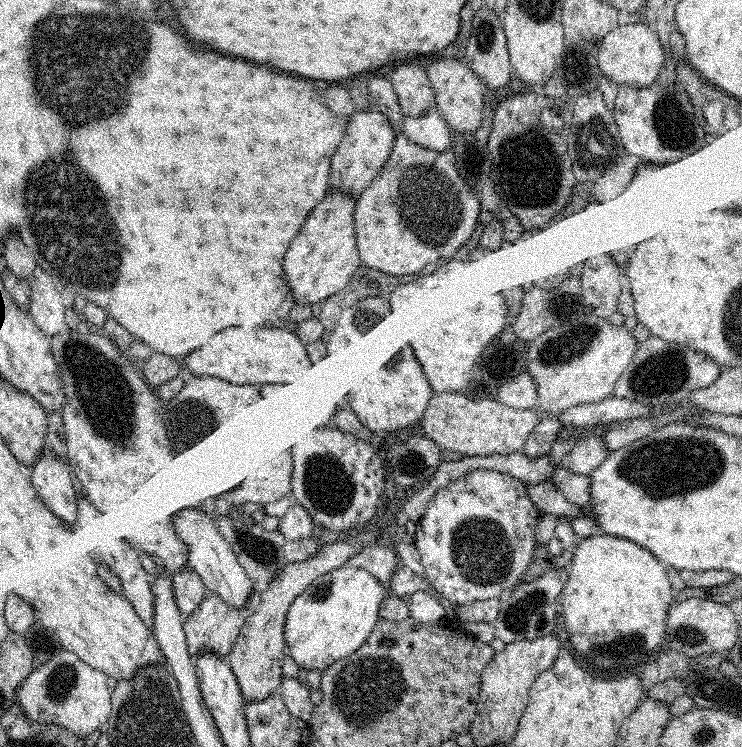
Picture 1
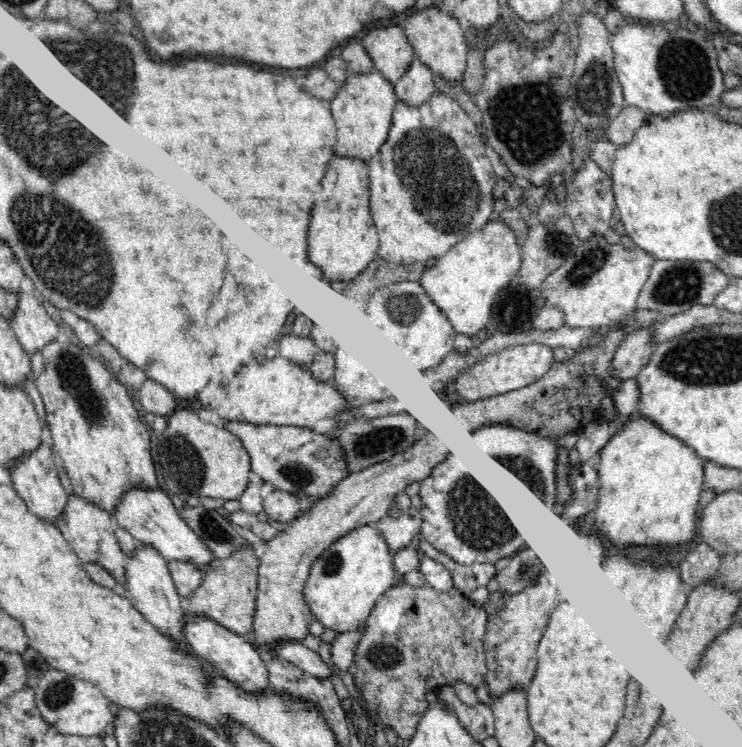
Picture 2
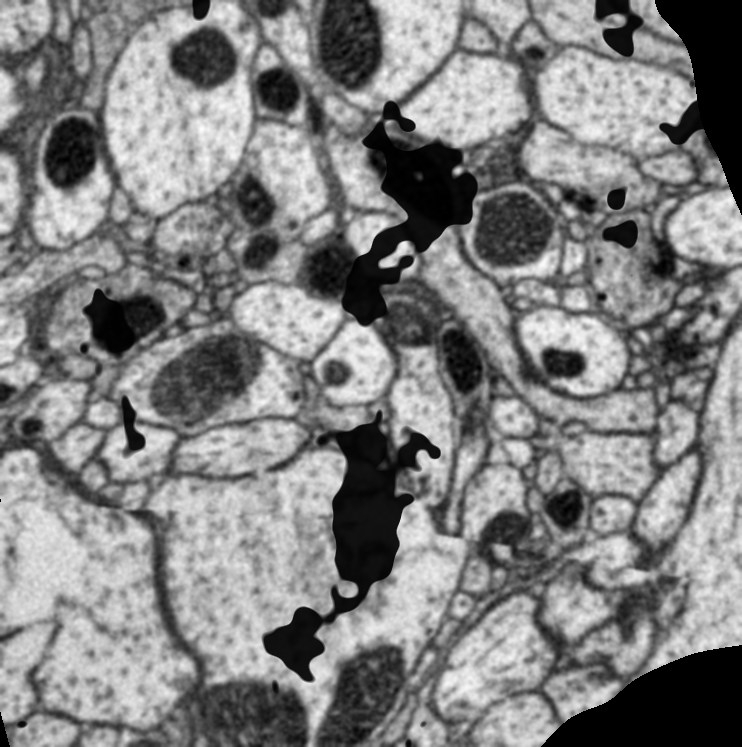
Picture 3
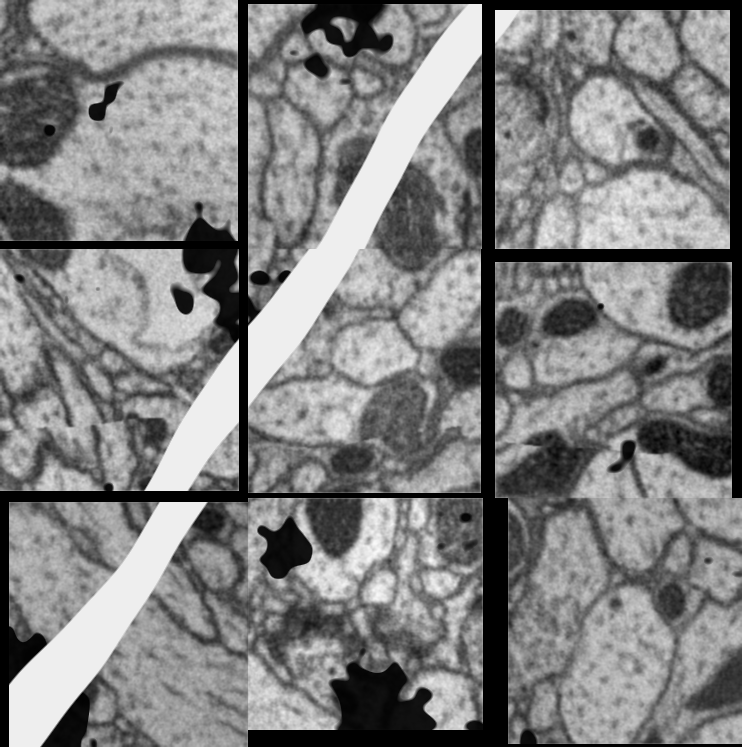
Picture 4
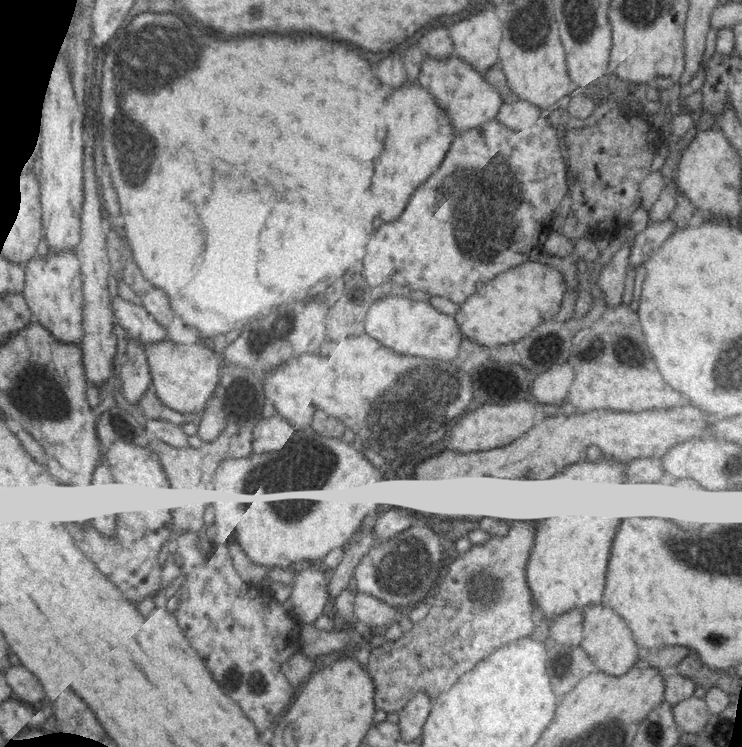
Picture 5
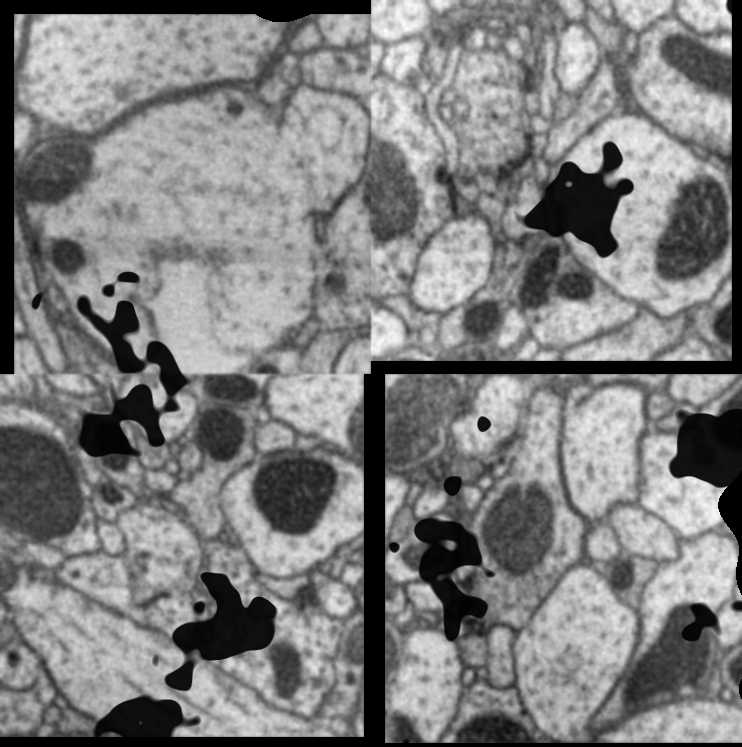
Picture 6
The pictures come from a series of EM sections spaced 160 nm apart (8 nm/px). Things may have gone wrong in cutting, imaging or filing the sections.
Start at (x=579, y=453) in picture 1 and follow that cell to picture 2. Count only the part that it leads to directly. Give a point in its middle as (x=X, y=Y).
(x=635, y=353)

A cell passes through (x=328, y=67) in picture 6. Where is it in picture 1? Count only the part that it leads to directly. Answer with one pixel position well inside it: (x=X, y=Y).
(x=369, y=139)

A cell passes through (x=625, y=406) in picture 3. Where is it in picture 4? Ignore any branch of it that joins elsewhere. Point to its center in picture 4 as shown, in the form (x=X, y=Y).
(x=545, y=428)

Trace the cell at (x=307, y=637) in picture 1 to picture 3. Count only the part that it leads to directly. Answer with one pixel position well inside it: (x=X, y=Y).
(x=580, y=353)

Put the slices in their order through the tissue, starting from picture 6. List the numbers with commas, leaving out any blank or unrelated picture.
6, 5, 4, 3, 2, 1

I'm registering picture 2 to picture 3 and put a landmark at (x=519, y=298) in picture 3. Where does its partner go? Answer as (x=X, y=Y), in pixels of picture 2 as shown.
(x=419, y=511)

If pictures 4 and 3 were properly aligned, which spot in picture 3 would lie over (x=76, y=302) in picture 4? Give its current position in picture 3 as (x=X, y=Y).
(x=419, y=624)

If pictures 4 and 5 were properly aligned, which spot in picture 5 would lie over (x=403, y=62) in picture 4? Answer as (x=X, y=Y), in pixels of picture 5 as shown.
(x=532, y=111)

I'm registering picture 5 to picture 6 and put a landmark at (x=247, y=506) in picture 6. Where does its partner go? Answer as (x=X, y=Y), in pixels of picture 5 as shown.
(x=243, y=487)

